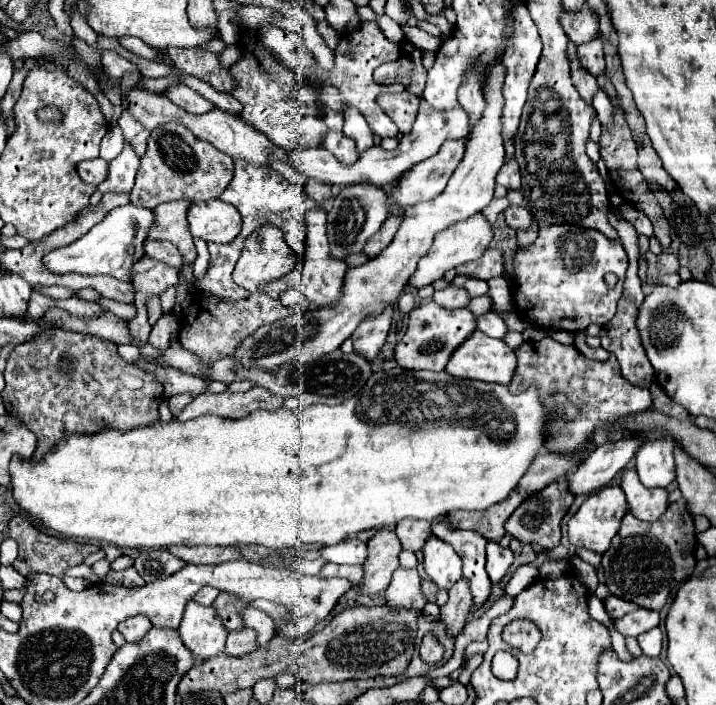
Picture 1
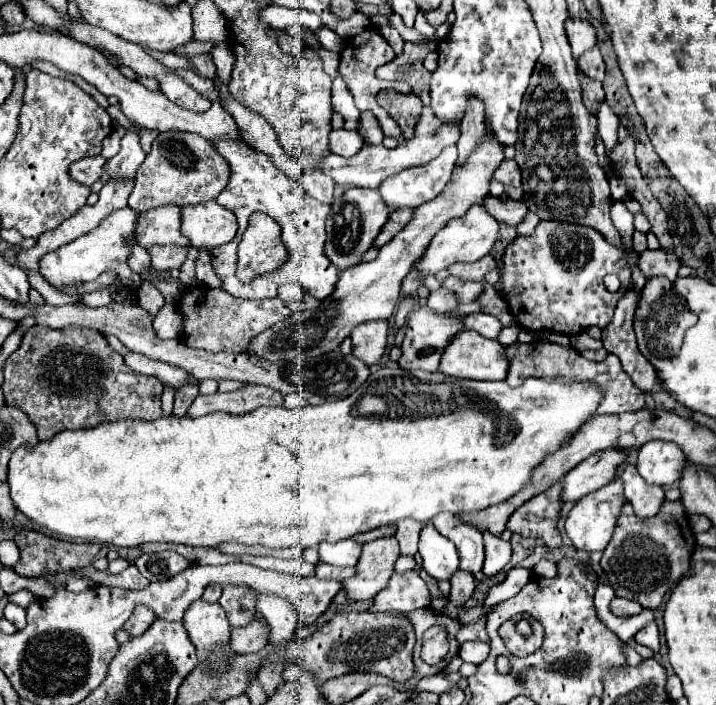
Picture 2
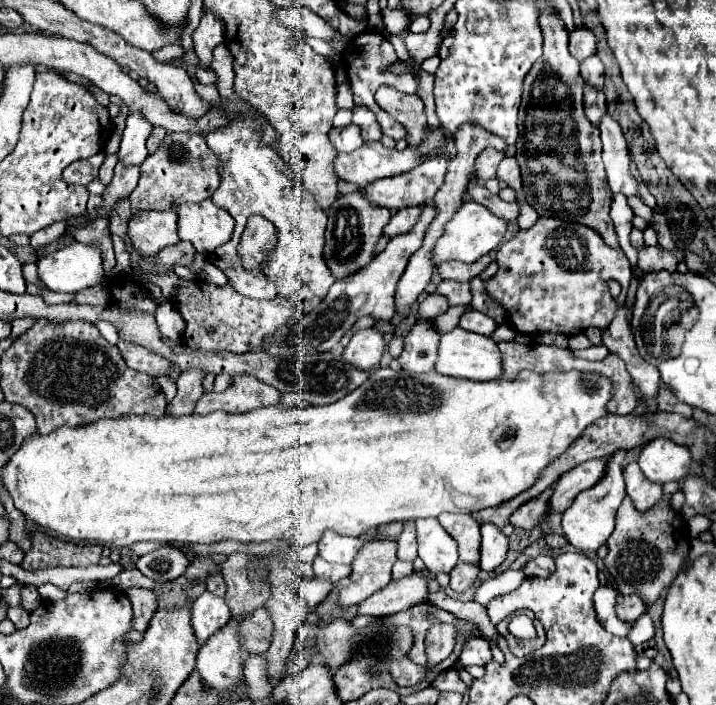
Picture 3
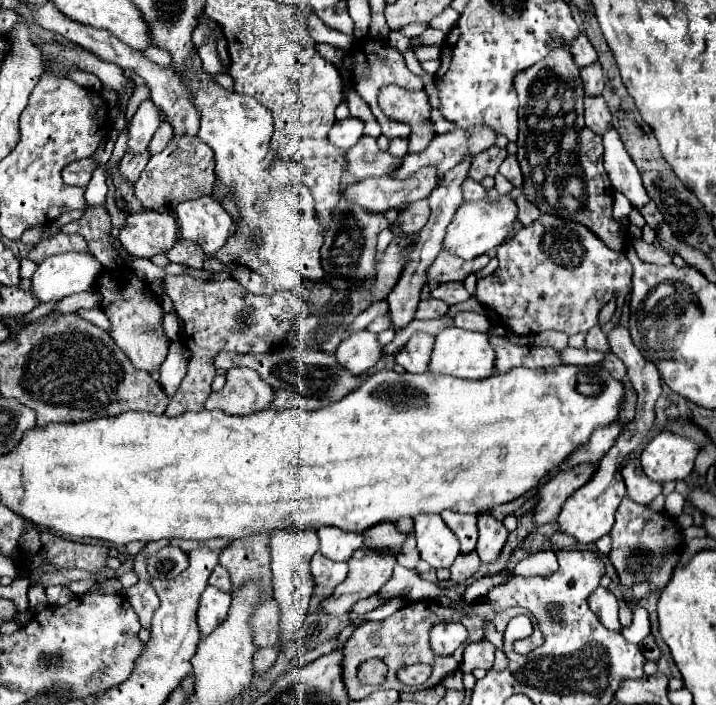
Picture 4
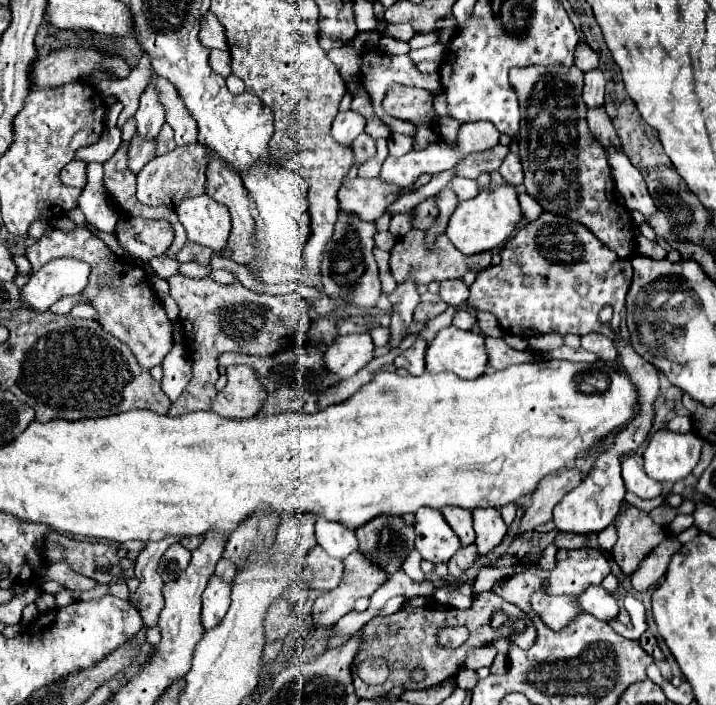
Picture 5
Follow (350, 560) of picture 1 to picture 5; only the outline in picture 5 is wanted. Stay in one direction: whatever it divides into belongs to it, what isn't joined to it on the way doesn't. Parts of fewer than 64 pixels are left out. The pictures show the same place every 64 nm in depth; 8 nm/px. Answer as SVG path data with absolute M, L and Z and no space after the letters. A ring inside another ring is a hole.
M324 518L316 520L316 540L336 560L344 560L350 552L358 550L358 540L354 530L344 528L342 524L328 522Z

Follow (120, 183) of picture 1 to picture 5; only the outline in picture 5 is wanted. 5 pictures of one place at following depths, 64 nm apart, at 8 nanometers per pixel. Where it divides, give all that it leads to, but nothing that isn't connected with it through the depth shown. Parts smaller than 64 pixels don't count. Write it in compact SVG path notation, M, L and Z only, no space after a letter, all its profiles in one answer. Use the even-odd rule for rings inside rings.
M148 86L144 90L144 94L140 98L140 106L138 106L134 118L136 118L136 134L140 134L146 140L156 138L162 124L166 122L164 106L158 102L158 96L152 90L152 86Z

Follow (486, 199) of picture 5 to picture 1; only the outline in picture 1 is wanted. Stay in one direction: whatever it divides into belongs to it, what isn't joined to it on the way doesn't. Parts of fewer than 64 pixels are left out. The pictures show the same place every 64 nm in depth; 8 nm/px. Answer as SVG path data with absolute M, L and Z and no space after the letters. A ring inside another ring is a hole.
M474 214L474 216L470 216L468 220L462 220L462 222L452 224L450 228L446 228L446 230L442 230L442 232L436 234L436 240L432 242L428 254L420 258L418 268L416 268L416 272L410 276L410 282L408 282L408 284L410 284L412 288L420 290L420 288L430 286L430 284L434 284L436 280L444 278L444 274L446 274L450 268L456 268L456 266L460 266L460 264L464 264L464 262L478 260L478 258L484 254L484 250L488 248L492 236L494 236L494 234L492 234L492 226L490 226L490 222L488 222L482 214Z

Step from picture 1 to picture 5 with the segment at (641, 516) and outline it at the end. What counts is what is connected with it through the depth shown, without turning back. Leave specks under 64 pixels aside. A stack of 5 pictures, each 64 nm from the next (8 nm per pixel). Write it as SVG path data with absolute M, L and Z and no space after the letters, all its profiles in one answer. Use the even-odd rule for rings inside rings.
M628 454L622 458L622 478L626 482L626 490L642 500L656 498L662 492L662 484L648 478L648 474L644 472L640 454Z

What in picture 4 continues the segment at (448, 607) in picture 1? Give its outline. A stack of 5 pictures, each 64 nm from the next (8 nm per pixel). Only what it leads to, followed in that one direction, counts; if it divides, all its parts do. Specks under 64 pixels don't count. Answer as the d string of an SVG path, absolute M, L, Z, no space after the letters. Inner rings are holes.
M468 554L468 556L458 556L454 560L454 564L450 566L450 572L452 572L452 582L454 584L462 584L466 582L470 576L474 576L480 568L480 558L474 554Z

